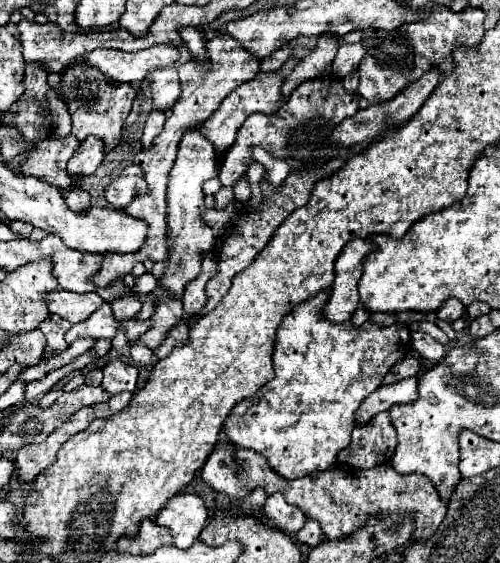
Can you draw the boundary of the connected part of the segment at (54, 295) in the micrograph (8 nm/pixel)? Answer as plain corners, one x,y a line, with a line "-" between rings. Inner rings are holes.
58,289
46,293
46,303
50,313
56,313
70,323
80,323
90,317
90,313
94,313
104,301
98,293
72,293

